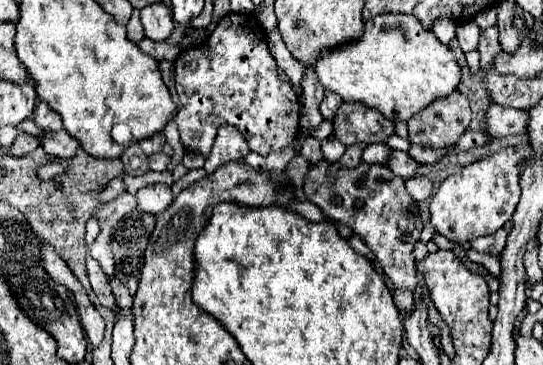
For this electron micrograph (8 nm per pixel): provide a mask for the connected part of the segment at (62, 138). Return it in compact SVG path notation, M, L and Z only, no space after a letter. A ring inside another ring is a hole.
M45 130L45 136L41 138L41 146L45 148L47 154L53 154L61 160L67 160L67 158L75 156L79 142L67 130L59 130L59 132Z

